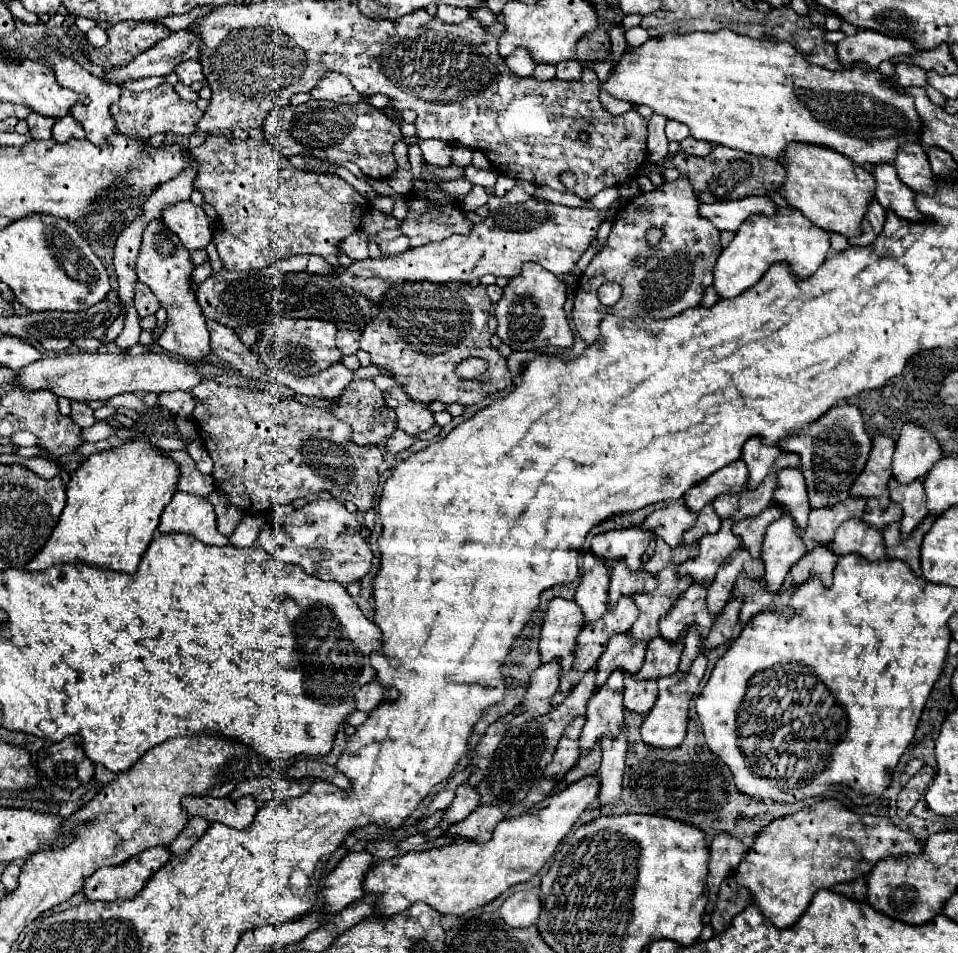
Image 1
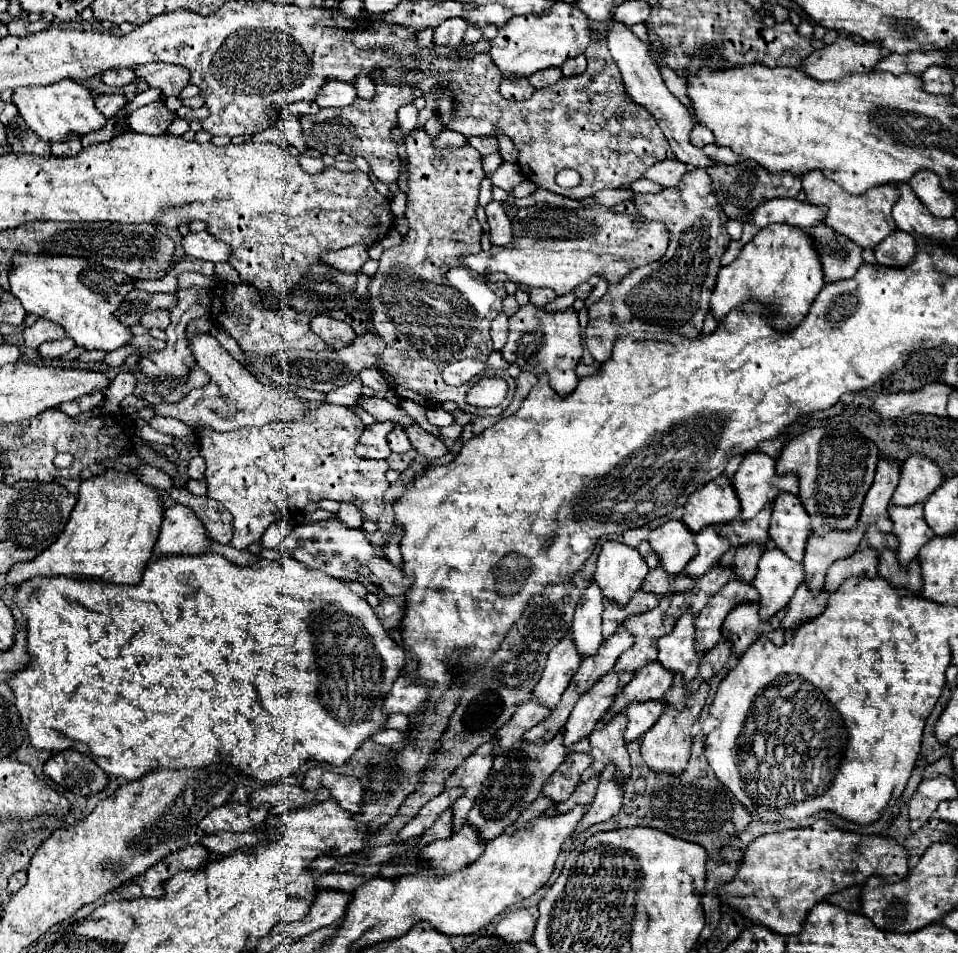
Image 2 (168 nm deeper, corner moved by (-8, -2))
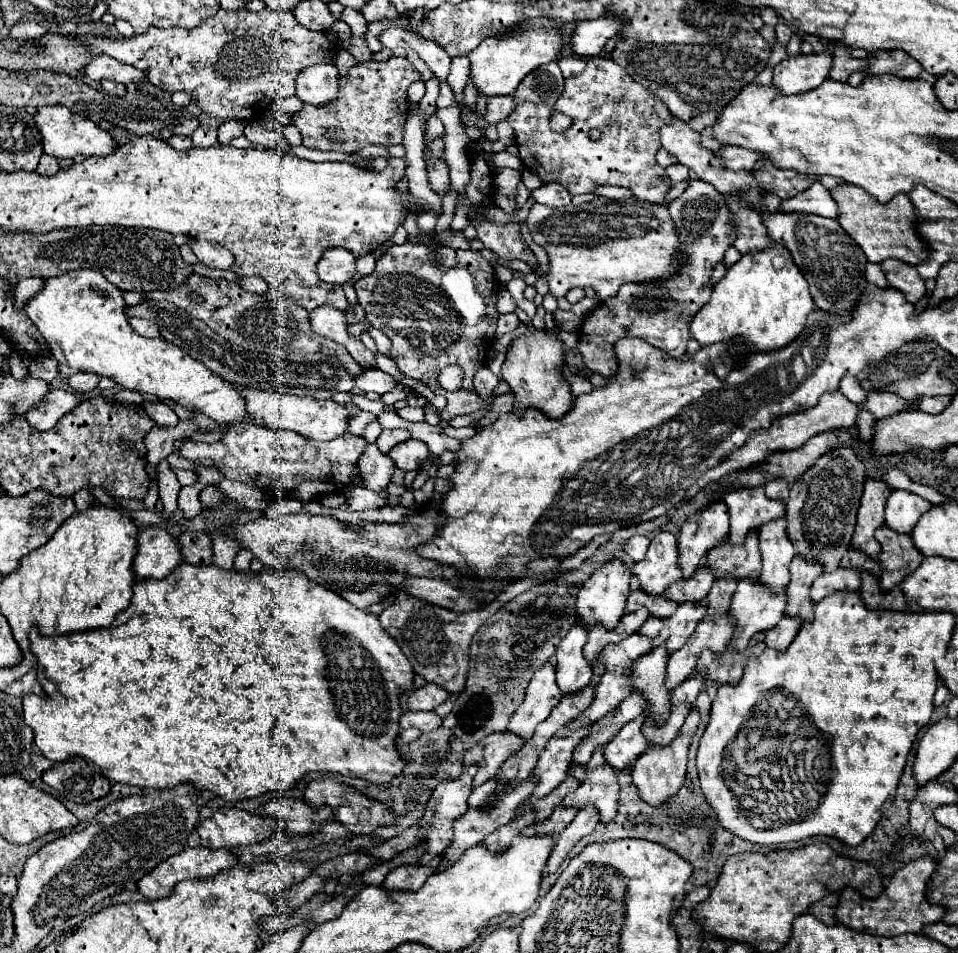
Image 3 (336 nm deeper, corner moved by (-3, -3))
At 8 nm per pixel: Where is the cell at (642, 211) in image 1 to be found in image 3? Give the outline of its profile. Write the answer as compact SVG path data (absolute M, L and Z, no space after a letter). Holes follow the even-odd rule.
M689 180L689 188L673 202L669 212L675 220L679 240L683 246L681 270L667 282L651 282L651 286L623 284L615 298L605 300L597 306L583 322L579 334L579 352L585 366L605 378L613 378L619 370L615 356L615 342L619 338L643 338L659 350L665 350L671 358L683 358L687 342L691 338L689 324L693 316L711 298L711 272L717 262L723 260L727 248L735 240L735 224L729 214L725 196L719 194L711 184L703 180Z

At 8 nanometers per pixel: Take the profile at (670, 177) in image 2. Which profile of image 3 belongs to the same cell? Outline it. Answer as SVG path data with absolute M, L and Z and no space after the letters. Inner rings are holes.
M673 164L673 166L665 168L665 170L667 170L667 176L671 178L671 182L673 182L673 184L677 184L677 182L681 182L681 180L687 180L687 178L689 178L689 168L687 168L687 166L683 166L683 164Z

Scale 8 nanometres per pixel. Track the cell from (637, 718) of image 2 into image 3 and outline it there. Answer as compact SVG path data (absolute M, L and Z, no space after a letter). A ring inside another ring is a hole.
M635 718L635 722L629 722L619 730L619 734L603 748L603 756L607 764L613 770L627 770L631 764L647 750L647 740L641 734L643 718Z

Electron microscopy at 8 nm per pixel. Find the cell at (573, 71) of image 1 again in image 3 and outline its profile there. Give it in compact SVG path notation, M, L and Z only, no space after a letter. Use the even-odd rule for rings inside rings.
M561 58L559 60L559 68L561 68L563 76L569 78L569 76L575 76L575 74L581 74L583 72L585 60L583 58Z

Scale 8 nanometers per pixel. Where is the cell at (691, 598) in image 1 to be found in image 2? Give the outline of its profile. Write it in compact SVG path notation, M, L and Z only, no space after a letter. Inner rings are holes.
M688 609L678 621L672 633L658 639L658 661L670 671L682 671L686 681L692 681L700 667L700 653L696 649L696 625L694 613Z

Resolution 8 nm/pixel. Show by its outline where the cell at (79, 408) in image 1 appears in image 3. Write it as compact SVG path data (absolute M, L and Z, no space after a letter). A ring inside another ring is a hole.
M57 388L57 390L51 390L43 398L43 402L39 402L39 406L29 410L25 418L31 424L31 428L35 428L37 432L45 432L45 430L51 430L59 422L59 418L71 412L77 404L79 404L79 398L71 390Z

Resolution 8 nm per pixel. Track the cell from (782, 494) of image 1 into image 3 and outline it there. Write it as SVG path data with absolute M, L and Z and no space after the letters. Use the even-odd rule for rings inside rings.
M781 518L779 522L769 522L763 530L759 530L759 552L763 558L759 582L769 586L773 592L785 590L789 582L789 562L795 556L785 524L785 518Z

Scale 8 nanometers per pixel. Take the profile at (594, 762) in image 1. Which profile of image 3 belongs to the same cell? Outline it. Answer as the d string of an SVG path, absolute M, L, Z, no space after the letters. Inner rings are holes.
M557 806L555 812L553 812L547 820L525 828L521 834L523 834L523 836L553 836L553 838L555 838L555 836L559 836L559 834L573 822L575 814L577 814L577 810Z

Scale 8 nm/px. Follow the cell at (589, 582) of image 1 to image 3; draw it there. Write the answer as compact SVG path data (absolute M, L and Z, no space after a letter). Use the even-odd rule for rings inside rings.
M575 624L555 652L557 686L563 696L583 690L593 676L591 664L587 664L587 660L583 658L585 642L587 642L587 628Z

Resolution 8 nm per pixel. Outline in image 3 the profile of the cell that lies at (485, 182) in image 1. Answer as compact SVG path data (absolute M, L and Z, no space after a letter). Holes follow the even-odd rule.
M511 144L505 150L493 154L493 166L497 166L497 170L501 170L501 168L521 170L523 168L523 162L519 158L519 148L515 144Z

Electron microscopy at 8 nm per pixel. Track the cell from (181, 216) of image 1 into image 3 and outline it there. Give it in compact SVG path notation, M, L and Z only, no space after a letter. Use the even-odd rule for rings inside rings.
M193 240L191 248L203 266L217 270L231 270L233 266L233 254L223 250L223 246L219 246L217 242L209 244L207 240Z

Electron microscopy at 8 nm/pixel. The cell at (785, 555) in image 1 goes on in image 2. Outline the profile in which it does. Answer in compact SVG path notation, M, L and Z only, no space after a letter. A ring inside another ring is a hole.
M772 547L758 561L754 587L760 591L760 617L770 619L788 605L796 587L804 581L804 565L788 559L788 555Z

